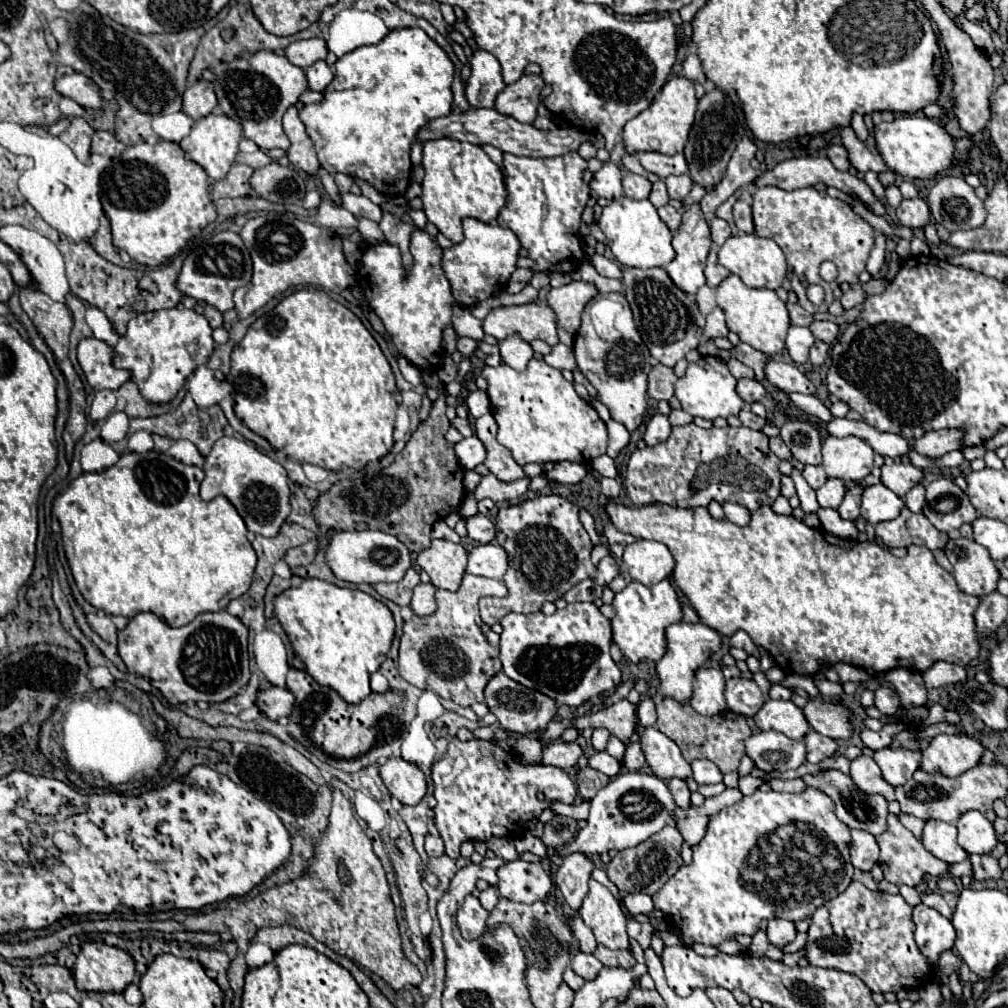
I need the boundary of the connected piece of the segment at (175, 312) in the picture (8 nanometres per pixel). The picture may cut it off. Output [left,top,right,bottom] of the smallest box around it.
[113,306,215,404]

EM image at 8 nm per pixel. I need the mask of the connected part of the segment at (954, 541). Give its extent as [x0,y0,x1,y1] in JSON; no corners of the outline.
[945,538,1001,598]

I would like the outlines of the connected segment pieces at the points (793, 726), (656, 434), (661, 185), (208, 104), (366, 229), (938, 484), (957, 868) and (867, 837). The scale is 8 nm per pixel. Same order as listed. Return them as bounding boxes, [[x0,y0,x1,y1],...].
[[755,700,811,740],[643,414,671,446],[649,180,669,206],[183,80,217,120],[359,220,385,244],[923,478,977,532],[948,858,973,878],[851,830,879,870]]

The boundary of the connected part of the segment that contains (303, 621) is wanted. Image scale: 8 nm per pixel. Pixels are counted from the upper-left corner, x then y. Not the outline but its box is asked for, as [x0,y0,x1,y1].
[275,578,395,702]

